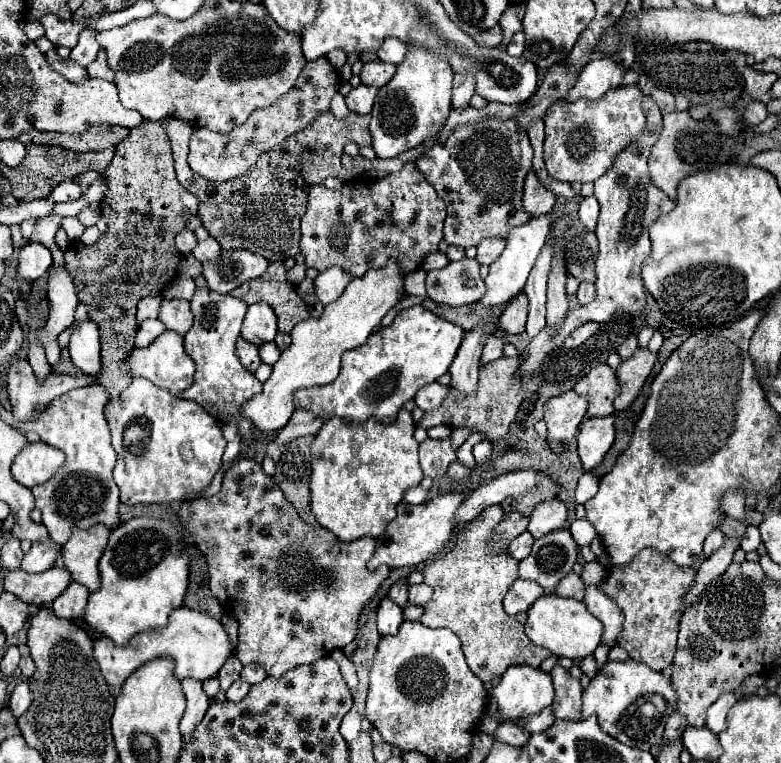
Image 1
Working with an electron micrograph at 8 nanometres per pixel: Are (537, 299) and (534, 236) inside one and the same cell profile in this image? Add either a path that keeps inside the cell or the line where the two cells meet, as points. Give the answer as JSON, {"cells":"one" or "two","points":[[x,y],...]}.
{"cells":"two","points":[[523,292],[529,274],[531,274],[531,270],[535,267],[536,259],[539,258],[540,251],[543,250],[544,245],[549,240]]}

